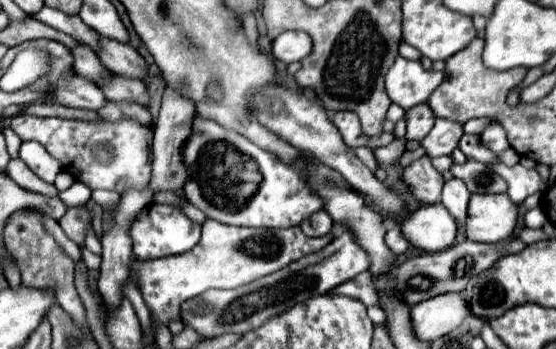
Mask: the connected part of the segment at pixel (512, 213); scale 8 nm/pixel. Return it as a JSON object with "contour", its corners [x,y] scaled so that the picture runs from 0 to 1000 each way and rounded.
{"contour":[[[847,559],[836,685],[854,696],[905,691],[923,668],[930,610],[930,587],[912,559]]]}

